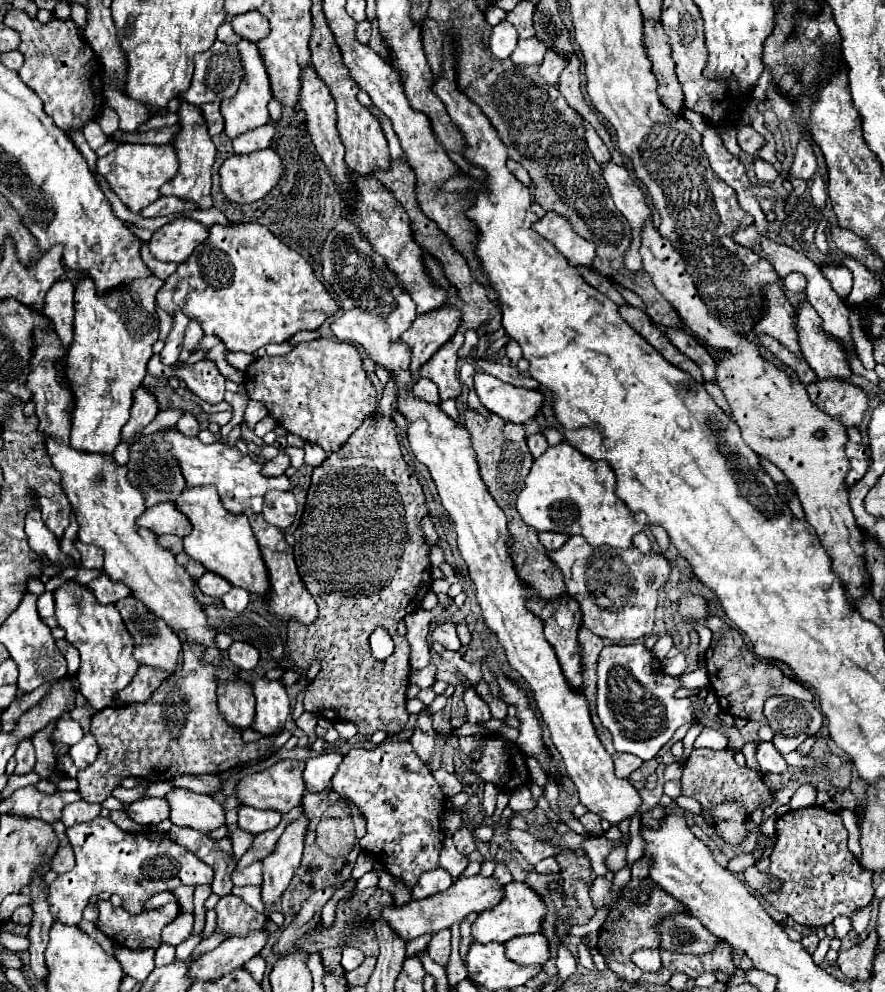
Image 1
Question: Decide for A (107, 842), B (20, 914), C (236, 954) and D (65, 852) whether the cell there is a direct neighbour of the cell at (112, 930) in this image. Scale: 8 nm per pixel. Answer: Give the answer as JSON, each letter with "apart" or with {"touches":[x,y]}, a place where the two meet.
{"A":{"touches":[130,910]},"B":"apart","C":"apart","D":"apart"}

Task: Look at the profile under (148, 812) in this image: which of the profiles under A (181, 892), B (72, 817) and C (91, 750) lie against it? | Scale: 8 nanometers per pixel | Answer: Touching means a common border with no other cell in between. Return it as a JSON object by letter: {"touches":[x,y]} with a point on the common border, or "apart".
{"A":"apart","B":"apart","C":"apart"}

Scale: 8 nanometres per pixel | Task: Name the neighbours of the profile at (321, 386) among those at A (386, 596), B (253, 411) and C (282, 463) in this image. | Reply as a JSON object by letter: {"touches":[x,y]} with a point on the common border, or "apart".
{"A":{"touches":[357,429]},"B":{"touches":[261,403]},"C":"apart"}

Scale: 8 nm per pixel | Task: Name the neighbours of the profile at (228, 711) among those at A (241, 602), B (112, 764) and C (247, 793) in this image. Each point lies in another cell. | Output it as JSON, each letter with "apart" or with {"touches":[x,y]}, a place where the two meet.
{"A":"apart","B":{"touches":[221,712]},"C":"apart"}

